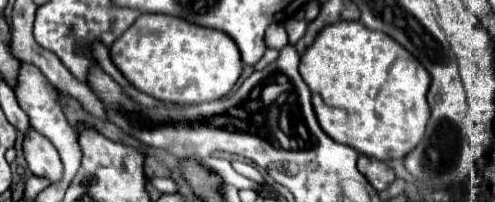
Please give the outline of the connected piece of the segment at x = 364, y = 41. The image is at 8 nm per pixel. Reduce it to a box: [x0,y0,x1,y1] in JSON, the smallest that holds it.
[299,21,431,161]

